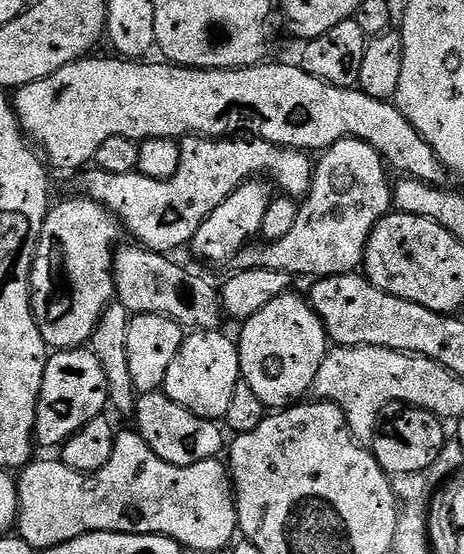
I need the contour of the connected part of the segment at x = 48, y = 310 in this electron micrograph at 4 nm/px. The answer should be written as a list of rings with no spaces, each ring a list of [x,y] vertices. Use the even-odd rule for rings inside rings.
[[[77,198],[51,206],[30,274],[34,320],[47,348],[59,351],[89,344],[103,313],[116,299],[114,257],[120,224],[113,213],[95,199]]]

